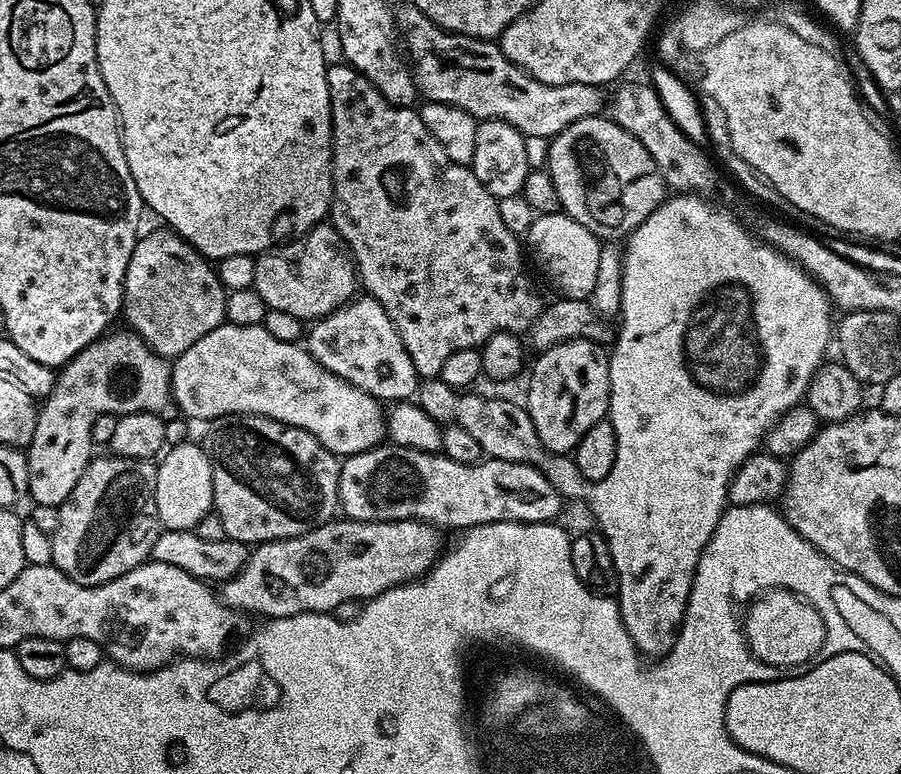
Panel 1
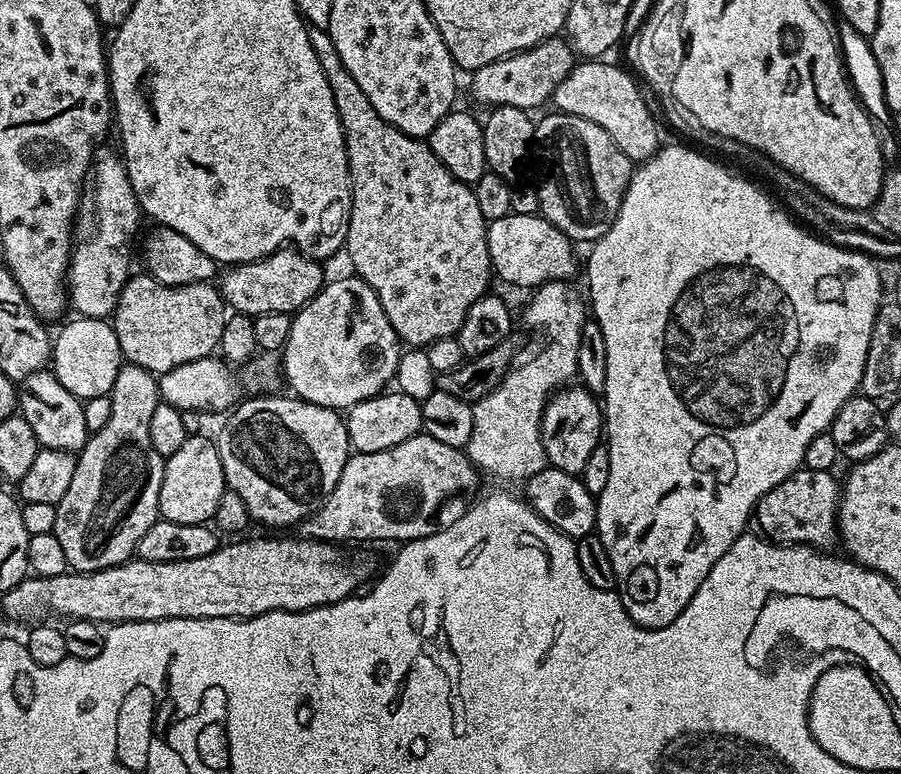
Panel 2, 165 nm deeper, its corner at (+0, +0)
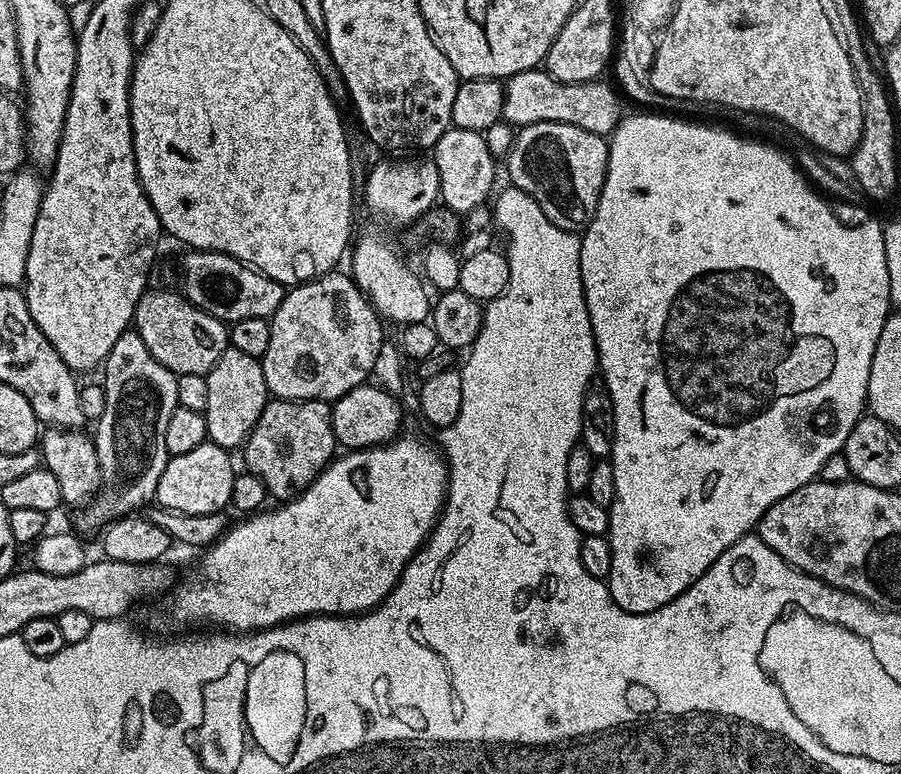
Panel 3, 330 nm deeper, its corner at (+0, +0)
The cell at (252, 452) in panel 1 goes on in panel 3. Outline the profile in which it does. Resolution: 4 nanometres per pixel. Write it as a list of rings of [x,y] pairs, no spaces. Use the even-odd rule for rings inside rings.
[[[272,398],[242,445],[243,467],[262,478],[269,497],[283,502],[305,492],[310,482],[314,482],[316,475],[333,459],[337,448],[329,401]]]

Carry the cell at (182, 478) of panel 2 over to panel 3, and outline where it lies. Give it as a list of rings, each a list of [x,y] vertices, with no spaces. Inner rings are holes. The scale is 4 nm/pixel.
[[[205,442],[186,454],[169,456],[162,478],[158,478],[155,503],[161,508],[182,514],[224,512],[232,503],[232,483],[236,477],[229,449]]]

